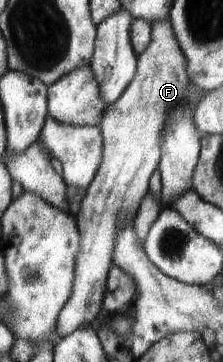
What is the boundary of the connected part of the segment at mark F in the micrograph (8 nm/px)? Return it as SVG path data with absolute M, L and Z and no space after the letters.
M169 18L152 21L151 39L147 49L138 56L137 73L133 81L126 87L117 102L112 103L105 111L105 117L99 122L102 135L102 160L93 178L86 187L86 192L80 210L76 217L77 224L82 235L80 251L76 260L76 279L73 287L73 295L58 315L57 327L62 339L75 333L79 328L92 324L97 317L102 303L105 301L106 283L109 281L110 267L113 265L114 243L116 235L137 214L138 207L149 193L149 177L160 165L164 130L173 113L188 112L193 116L197 104L206 97L207 91L196 86L188 76L188 61L180 47L180 41L176 36L175 27Z

